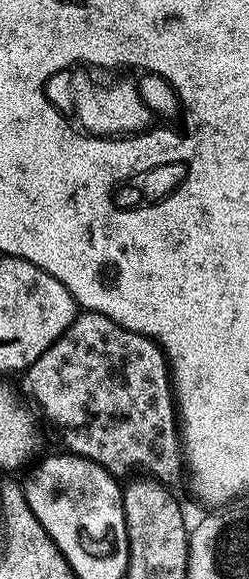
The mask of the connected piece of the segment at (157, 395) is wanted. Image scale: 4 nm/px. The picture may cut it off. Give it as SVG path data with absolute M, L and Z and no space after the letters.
M78 312L67 331L24 374L29 393L41 404L40 412L65 429L68 452L102 465L114 475L146 469L150 478L170 483L183 473L183 454L175 422L171 374L160 345L141 333L132 333L98 313Z

